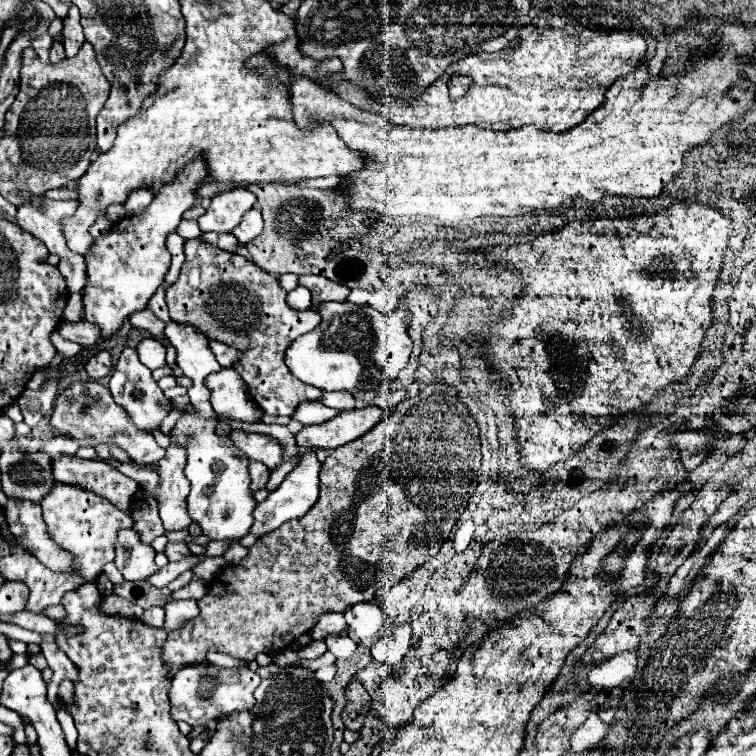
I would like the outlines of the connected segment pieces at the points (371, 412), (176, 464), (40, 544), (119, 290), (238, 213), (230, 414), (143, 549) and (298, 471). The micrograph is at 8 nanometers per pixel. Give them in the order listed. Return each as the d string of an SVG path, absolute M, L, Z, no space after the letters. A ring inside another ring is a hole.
M376 404L362 408L362 410L354 408L348 412L340 412L326 424L304 426L296 434L296 446L304 448L304 450L338 448L338 446L344 446L344 444L360 438L362 434L366 434L382 418L384 418L384 412Z
M174 442L168 446L166 456L156 464L160 484L152 492L152 496L158 502L158 512L166 532L188 530L188 526L192 524L192 518L188 516L186 508L190 484L184 476L184 464L186 464L186 450L176 446Z
M8 500L4 514L16 540L20 540L20 544L24 544L24 548L28 548L28 552L32 552L46 568L52 568L52 572L76 572L68 550L60 548L48 536L46 524L42 520L42 508L38 504Z
M194 160L180 172L180 180L172 184L160 184L154 202L142 212L120 220L110 234L98 238L90 254L86 254L88 282L82 290L84 296L84 320L98 324L102 334L100 342L90 348L100 350L122 324L134 314L148 306L156 288L164 282L164 274L170 268L170 252L166 250L166 236L176 232L182 214L196 204L196 192L204 186L204 160Z
M232 188L212 198L210 208L198 218L202 232L232 232L240 218L254 206L256 196L246 188Z
M222 368L220 372L210 374L204 384L210 390L210 404L220 418L248 424L260 422L264 412L252 396L248 396L248 386L234 368Z
M120 530L118 540L116 540L116 566L122 572L124 580L128 582L138 582L146 580L148 576L158 572L158 566L154 562L156 552L142 544L140 534L134 530Z
M302 454L300 464L286 476L286 480L280 484L280 488L270 492L268 498L254 508L254 524L250 528L250 534L260 538L260 536L276 530L278 526L282 526L290 518L302 518L304 512L308 512L318 500L318 492L320 492L318 472L320 472L320 468L322 468L322 464L316 460L314 454Z

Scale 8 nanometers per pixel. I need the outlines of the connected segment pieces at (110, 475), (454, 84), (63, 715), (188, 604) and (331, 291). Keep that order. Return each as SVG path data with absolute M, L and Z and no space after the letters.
M62 456L52 462L54 476L58 482L76 484L78 488L88 488L104 496L108 502L116 504L124 512L132 512L132 502L140 490L138 482L124 476L110 464L100 460L82 460L78 456Z
M452 76L450 80L450 96L452 98L460 98L468 92L468 86L470 86L470 80L466 76Z
M60 700L60 710L58 710L58 720L60 720L60 726L64 730L64 738L66 738L66 744L72 748L76 748L76 728L74 728L74 722L70 718L70 714L64 710L64 702Z
M183 599L183 600L174 600L166 606L166 624L164 628L168 632L180 628L184 622L196 618L200 614L198 610L198 604L194 599Z
M300 276L300 284L312 292L312 302L344 302L350 294L348 286L336 284L324 276Z

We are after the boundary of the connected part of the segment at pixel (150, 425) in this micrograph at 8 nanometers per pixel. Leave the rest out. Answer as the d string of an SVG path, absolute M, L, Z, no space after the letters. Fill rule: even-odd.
M128 346L122 350L122 354L118 358L118 364L110 376L108 388L110 388L116 404L120 404L128 412L128 416L136 424L136 428L140 428L144 432L152 432L154 428L158 428L170 412L170 408L164 408L164 402L166 404L170 404L170 402L158 388L156 380L152 378L152 372L140 362L140 358L136 356L136 350L130 350Z

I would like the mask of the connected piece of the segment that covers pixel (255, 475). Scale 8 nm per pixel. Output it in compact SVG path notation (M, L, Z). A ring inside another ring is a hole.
M250 460L248 470L250 470L250 490L256 492L256 490L264 488L270 478L270 470L262 462L256 462L256 460Z

